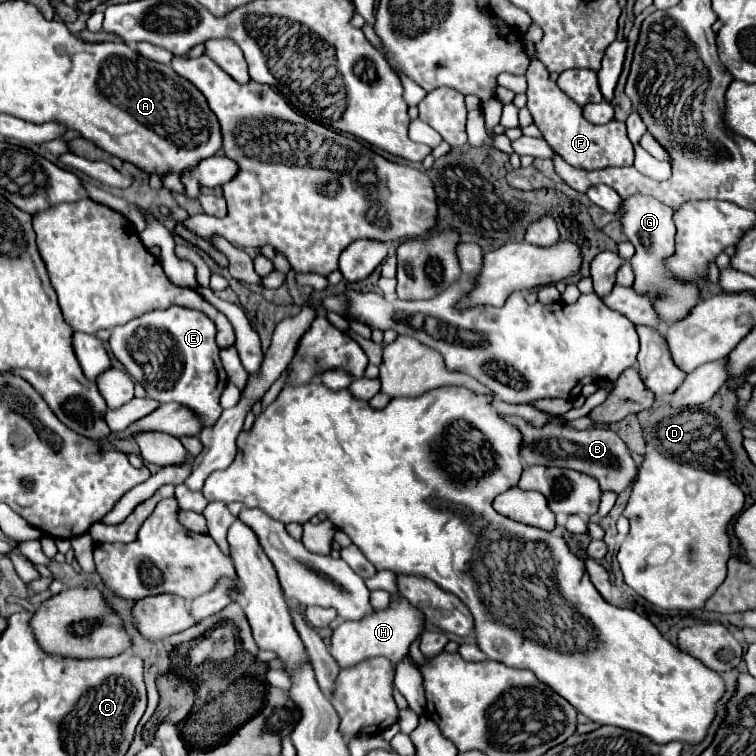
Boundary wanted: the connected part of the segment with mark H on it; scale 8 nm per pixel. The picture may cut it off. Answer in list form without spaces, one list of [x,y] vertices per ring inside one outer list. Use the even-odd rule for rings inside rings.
[[[404,597],[390,601],[386,609],[372,611],[370,615],[358,621],[344,621],[332,635],[330,653],[336,657],[340,667],[352,667],[370,657],[386,657],[396,669],[398,661],[408,655],[410,645],[418,639],[418,635],[426,629],[426,617],[420,609],[410,605]]]

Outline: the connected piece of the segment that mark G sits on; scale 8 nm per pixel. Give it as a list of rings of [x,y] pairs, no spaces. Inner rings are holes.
[[[640,195],[624,201],[622,209],[624,213],[620,221],[624,225],[624,233],[628,235],[628,241],[636,247],[636,253],[630,259],[632,271],[636,275],[634,291],[638,295],[648,295],[652,299],[652,305],[660,321],[664,321],[666,325],[684,319],[690,313],[690,309],[700,301],[700,287],[696,283],[672,277],[664,265],[664,261],[674,255],[674,221],[672,221],[674,211],[668,205],[656,201],[654,197],[640,197]]]

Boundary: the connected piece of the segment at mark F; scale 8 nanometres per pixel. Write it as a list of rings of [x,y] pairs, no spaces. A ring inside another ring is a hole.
[[[532,59],[530,61],[530,67],[526,71],[526,79],[528,79],[528,91],[526,91],[526,97],[528,97],[528,111],[534,119],[534,125],[542,131],[546,143],[564,159],[568,161],[570,165],[576,165],[580,169],[602,169],[602,167],[624,167],[624,165],[632,165],[634,161],[634,147],[626,135],[626,123],[622,121],[616,121],[612,119],[610,123],[606,125],[592,125],[588,123],[584,117],[582,117],[582,107],[576,105],[566,93],[560,93],[560,87],[548,79],[548,69],[544,67],[542,61],[538,59]]]

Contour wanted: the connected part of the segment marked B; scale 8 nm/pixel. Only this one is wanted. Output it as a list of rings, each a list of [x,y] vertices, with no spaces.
[[[502,415],[504,421],[514,425],[522,433],[522,443],[520,443],[520,455],[524,465],[544,465],[544,467],[566,467],[566,469],[576,469],[580,473],[588,473],[598,479],[602,491],[624,491],[630,481],[636,475],[636,465],[628,453],[628,447],[624,441],[610,429],[594,427],[594,429],[584,429],[576,431],[566,425],[562,417],[550,417],[544,427],[534,427],[522,417],[514,415]]]

